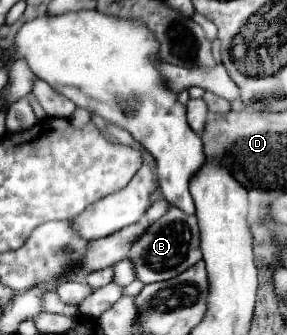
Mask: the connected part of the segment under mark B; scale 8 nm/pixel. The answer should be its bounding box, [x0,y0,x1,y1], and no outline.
[128,206,202,284]

